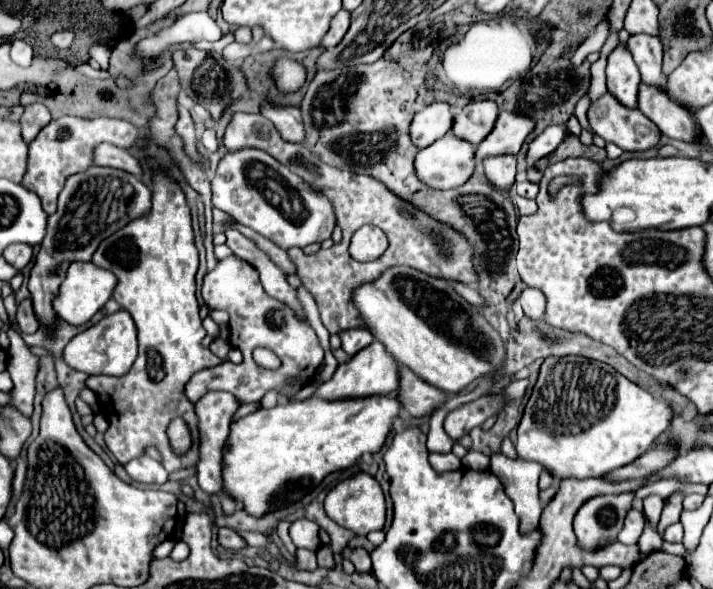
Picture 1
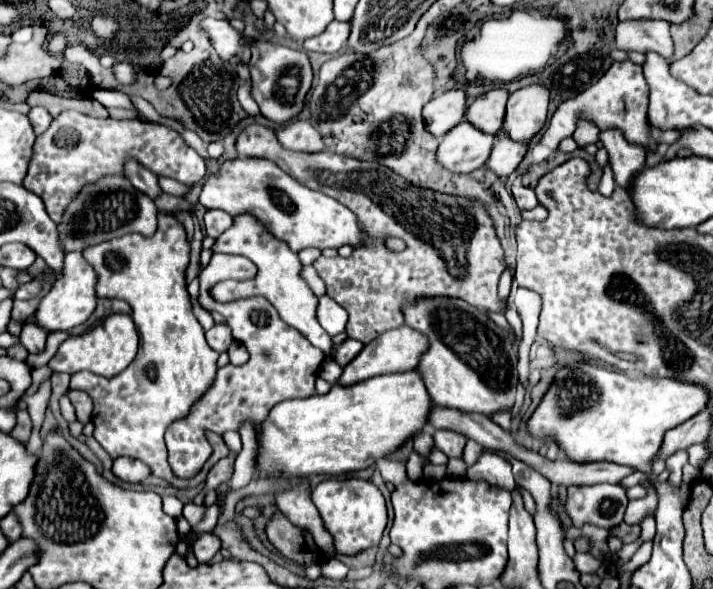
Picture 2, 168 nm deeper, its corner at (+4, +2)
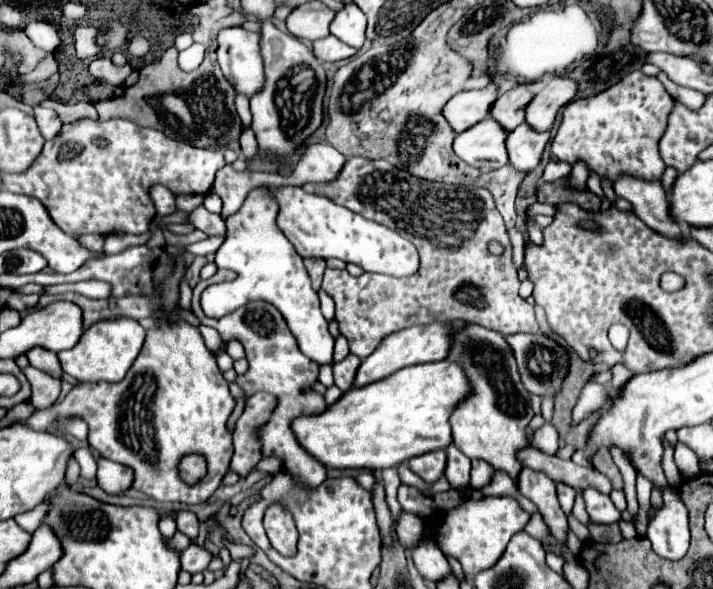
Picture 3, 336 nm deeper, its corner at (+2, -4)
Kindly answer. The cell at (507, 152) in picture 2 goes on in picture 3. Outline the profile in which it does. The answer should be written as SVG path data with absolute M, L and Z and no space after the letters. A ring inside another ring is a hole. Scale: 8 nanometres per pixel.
M520 124L516 130L510 132L506 140L510 164L524 172L534 170L540 164L542 152L548 142L550 142L550 132L538 132L528 124Z

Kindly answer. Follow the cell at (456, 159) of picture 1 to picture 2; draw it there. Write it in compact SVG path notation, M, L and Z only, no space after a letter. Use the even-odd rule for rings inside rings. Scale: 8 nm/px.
M462 120L442 136L436 162L454 174L470 174L486 162L492 142L494 136L480 134L480 130L474 130L472 124Z

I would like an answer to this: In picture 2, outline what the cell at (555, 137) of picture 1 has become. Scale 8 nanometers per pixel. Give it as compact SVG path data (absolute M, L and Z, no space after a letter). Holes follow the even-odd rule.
M630 60L614 62L596 84L592 84L588 90L584 90L580 94L580 98L560 104L558 110L554 112L554 116L550 118L550 124L540 138L540 144L548 146L550 150L556 150L560 140L574 134L578 116L594 120L600 130L620 128L632 144L642 144L648 150L656 148L656 142L650 138L650 132L648 132L648 84L644 82L642 66L638 66Z

